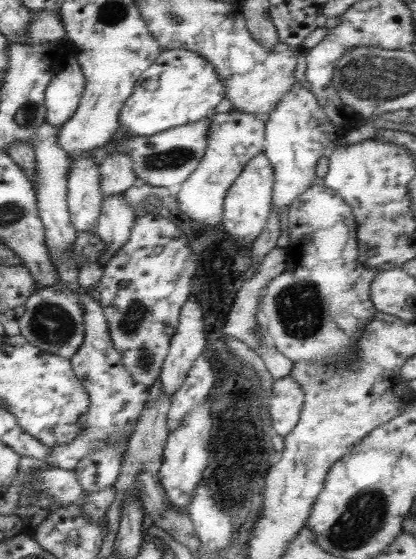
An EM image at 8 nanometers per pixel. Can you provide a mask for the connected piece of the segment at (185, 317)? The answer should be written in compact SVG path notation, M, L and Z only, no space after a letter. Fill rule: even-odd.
M195 295L181 307L175 334L160 372L160 386L171 396L181 388L187 373L206 348L203 309Z

